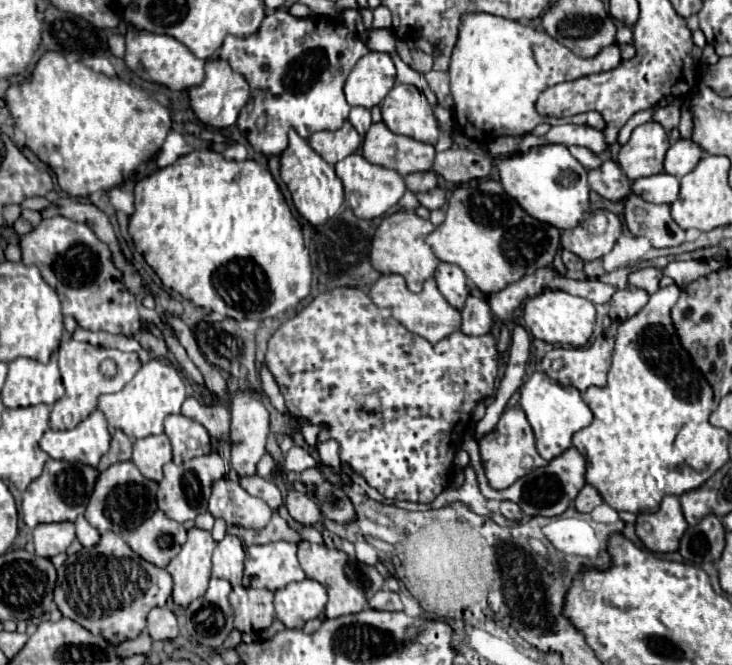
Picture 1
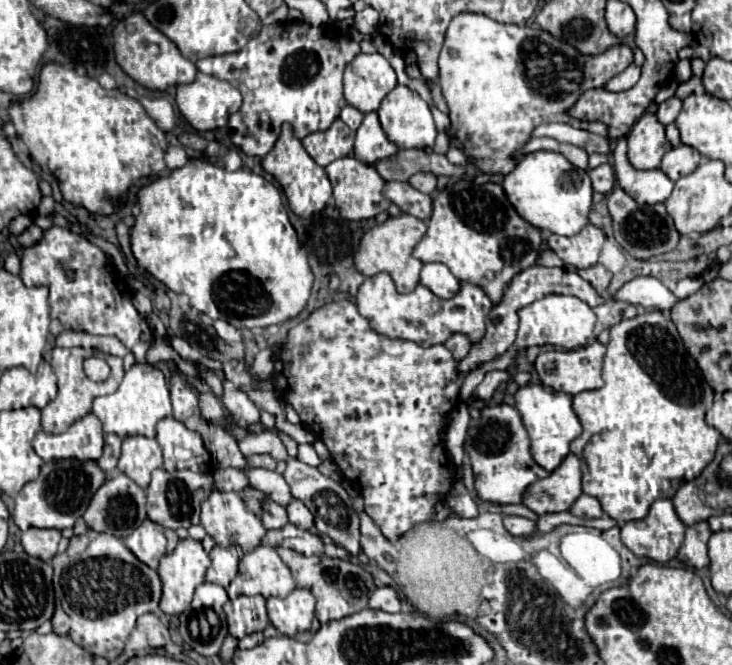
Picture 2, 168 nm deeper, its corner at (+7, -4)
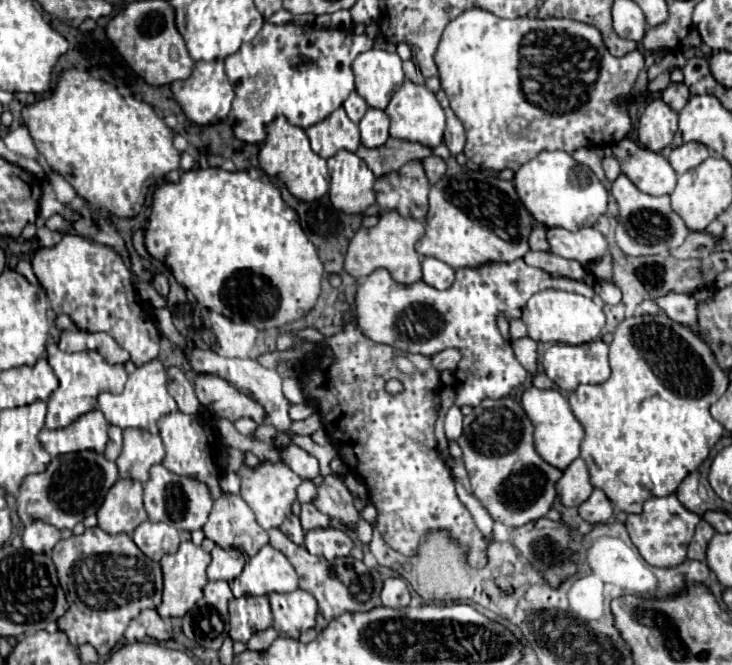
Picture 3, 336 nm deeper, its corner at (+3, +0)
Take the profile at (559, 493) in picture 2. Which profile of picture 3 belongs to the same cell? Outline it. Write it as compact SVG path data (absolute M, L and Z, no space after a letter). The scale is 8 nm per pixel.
M580 457L576 461L572 461L572 465L564 471L556 489L558 489L560 501L566 507L580 507L590 497L594 487L590 483L588 467Z

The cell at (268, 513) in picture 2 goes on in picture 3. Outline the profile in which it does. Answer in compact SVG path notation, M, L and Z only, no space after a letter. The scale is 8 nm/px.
M294 515L286 517L286 521L284 521L284 525L280 527L280 531L282 531L284 535L288 535L296 545L304 545L304 535L306 535L306 531L302 529L298 517L294 517Z

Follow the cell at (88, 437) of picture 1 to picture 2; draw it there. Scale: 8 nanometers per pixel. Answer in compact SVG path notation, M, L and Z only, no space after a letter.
M94 413L84 415L66 433L48 435L40 431L32 447L44 459L80 459L80 461L96 461L102 455L104 433L98 417Z

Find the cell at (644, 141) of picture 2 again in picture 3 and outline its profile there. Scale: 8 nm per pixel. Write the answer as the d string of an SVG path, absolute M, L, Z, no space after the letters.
M660 97L652 99L638 121L638 139L652 151L662 151L672 143L678 129L678 113L672 111Z

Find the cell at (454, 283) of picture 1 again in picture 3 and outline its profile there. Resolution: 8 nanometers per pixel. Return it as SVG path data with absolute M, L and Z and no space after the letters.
M434 257L422 259L422 273L424 273L422 281L434 289L448 289L454 281L454 269Z

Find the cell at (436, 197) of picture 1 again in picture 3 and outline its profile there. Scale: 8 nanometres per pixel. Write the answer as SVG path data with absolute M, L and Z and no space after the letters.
M408 161L398 171L386 173L376 179L374 193L378 215L398 211L402 217L424 221L428 211L430 183L426 179L422 161Z

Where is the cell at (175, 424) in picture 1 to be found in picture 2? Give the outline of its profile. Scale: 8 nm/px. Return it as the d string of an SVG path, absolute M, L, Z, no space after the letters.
M166 417L156 425L156 441L164 451L164 469L190 469L208 471L210 455L196 431L184 427L174 417Z

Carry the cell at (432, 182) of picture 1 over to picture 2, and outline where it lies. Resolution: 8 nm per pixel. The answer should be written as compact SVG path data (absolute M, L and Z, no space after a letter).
M416 173L416 175L412 175L408 179L408 183L414 189L422 191L422 193L434 193L434 189L436 189L436 175L432 175L432 173Z

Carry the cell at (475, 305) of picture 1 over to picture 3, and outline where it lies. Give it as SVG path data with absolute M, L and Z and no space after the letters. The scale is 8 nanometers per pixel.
M446 349L432 357L432 367L436 371L454 371L458 361L460 361L460 353L456 349Z

